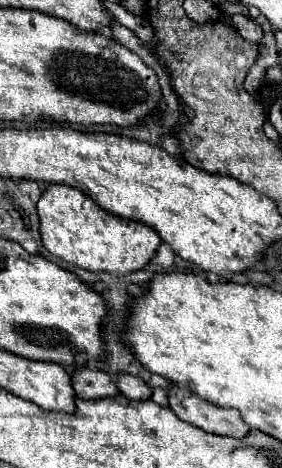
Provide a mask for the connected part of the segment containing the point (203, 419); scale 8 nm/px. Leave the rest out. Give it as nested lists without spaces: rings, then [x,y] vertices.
[[[174,386],[168,390],[168,402],[174,414],[178,414],[178,418],[210,434],[246,438],[250,432],[250,426],[242,420],[238,410],[214,406],[212,402],[202,400],[194,392],[184,390],[180,386]]]

